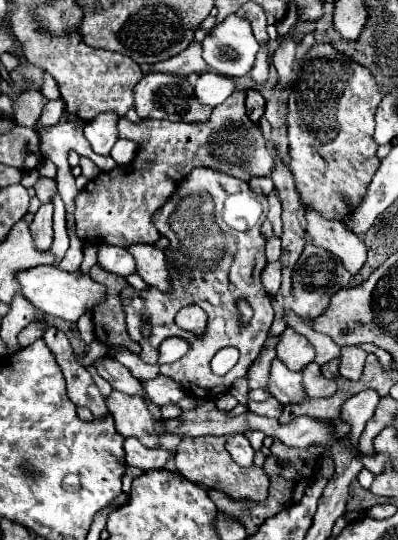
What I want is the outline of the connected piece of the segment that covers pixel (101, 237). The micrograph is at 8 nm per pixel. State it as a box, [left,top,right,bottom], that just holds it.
[75,91,275,247]

